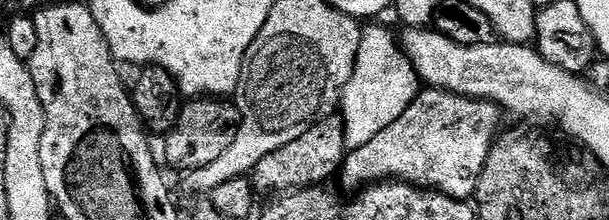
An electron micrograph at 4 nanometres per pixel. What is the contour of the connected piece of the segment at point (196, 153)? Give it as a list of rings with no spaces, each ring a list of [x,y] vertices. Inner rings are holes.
[[[199,97],[189,99],[181,106],[181,114],[170,133],[164,134],[165,157],[174,161],[181,169],[196,171],[207,167],[207,163],[215,163],[231,143],[235,143],[235,135],[241,126],[241,110],[232,100],[216,97]]]

